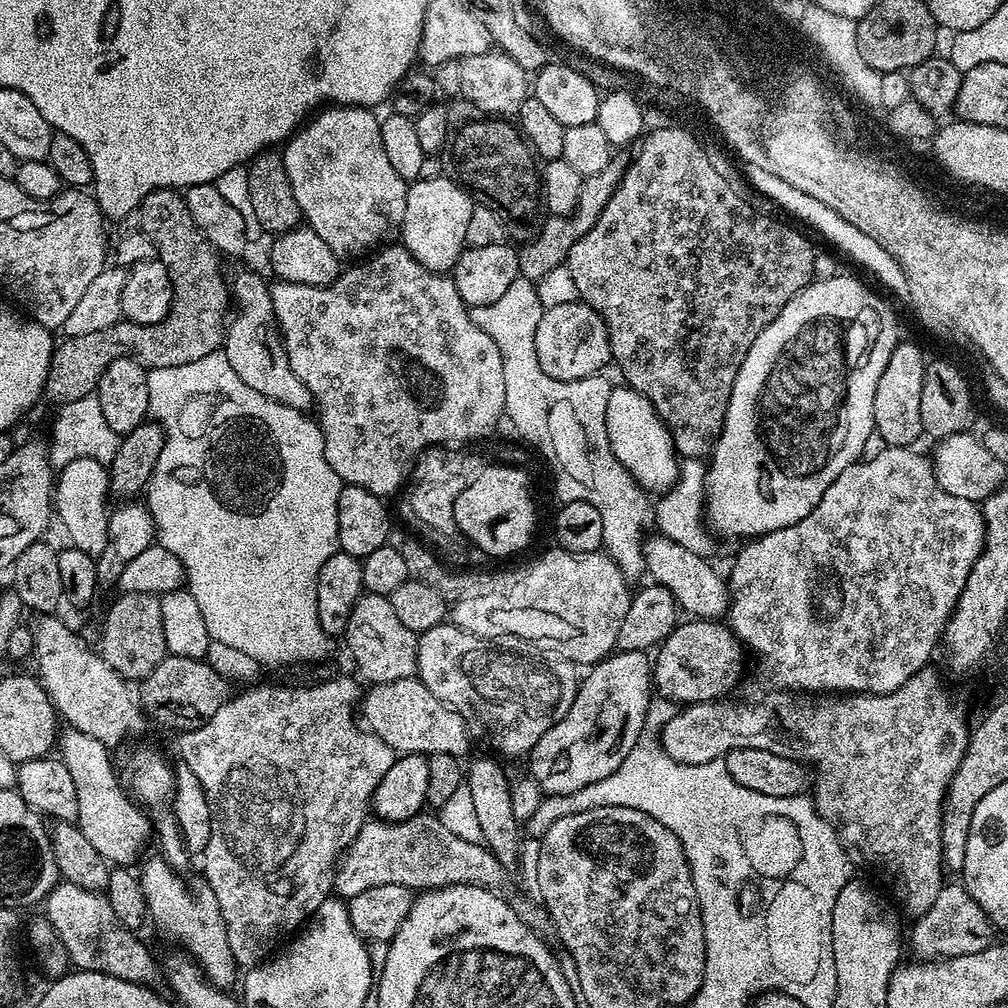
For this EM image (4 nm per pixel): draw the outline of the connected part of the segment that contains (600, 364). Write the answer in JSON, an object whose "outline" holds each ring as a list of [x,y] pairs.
{"outline":[[[583,302],[545,308],[534,334],[534,350],[544,371],[555,380],[584,380],[603,373],[612,360],[604,319]]]}

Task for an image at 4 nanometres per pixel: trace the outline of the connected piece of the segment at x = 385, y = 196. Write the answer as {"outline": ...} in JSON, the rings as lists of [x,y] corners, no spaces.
{"outline":[[[325,107],[297,128],[282,148],[286,178],[290,178],[294,198],[298,198],[303,223],[312,228],[314,234],[318,234],[318,238],[322,238],[322,242],[326,242],[326,246],[330,246],[330,250],[341,258],[356,256],[364,251],[367,253],[383,245],[392,238],[387,236],[395,232],[397,235],[401,231],[406,214],[409,181],[403,180],[394,171],[394,166],[390,166],[390,158],[386,158],[386,146],[382,146],[381,117],[376,114],[366,108]]]}

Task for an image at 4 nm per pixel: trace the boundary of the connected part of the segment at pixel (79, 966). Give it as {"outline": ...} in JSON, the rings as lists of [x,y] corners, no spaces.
{"outline":[[[61,882],[53,888],[48,899],[43,901],[43,915],[50,922],[50,926],[58,934],[58,938],[62,942],[62,946],[66,950],[68,959],[73,969],[81,972],[104,972],[107,976],[114,978],[122,978],[126,982],[134,982],[135,984],[155,985],[156,979],[161,979],[162,968],[152,957],[152,952],[139,940],[137,933],[131,928],[122,926],[122,922],[118,922],[114,910],[110,910],[110,902],[107,895],[103,891],[82,890],[74,884]]]}

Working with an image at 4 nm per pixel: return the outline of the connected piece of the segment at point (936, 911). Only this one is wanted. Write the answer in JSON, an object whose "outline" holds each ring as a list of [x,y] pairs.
{"outline":[[[945,883],[944,888],[934,898],[934,906],[926,910],[926,914],[915,917],[912,928],[912,952],[913,957],[922,960],[949,960],[955,956],[966,954],[978,954],[986,950],[994,942],[994,929],[992,919],[970,898],[970,894],[964,889],[963,883]]]}

